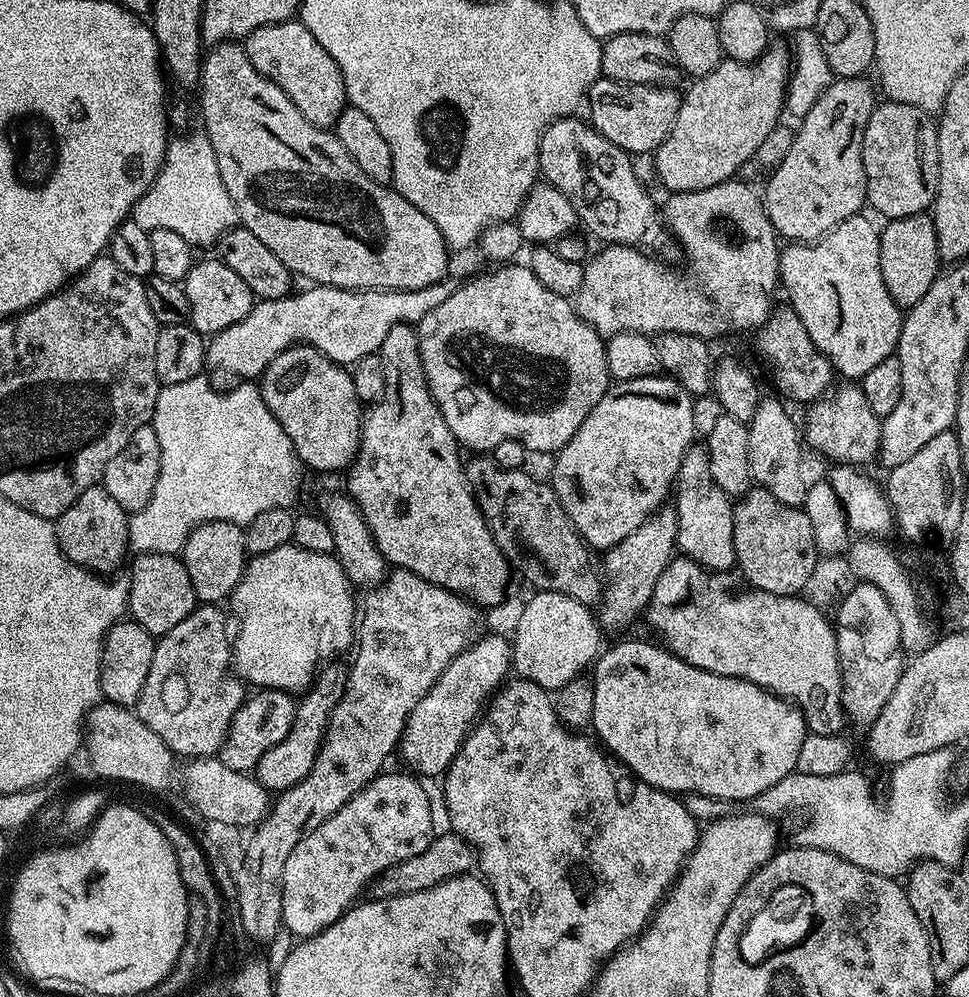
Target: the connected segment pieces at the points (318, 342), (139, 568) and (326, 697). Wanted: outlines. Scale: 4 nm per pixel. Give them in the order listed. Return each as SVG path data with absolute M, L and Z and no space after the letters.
M445 278L430 286L422 286L418 290L409 292L308 286L305 292L296 290L282 298L257 299L252 305L250 314L246 314L246 318L242 318L242 322L234 322L234 326L215 333L207 341L206 364L209 369L217 368L218 371L225 372L228 376L240 376L236 378L244 382L252 382L263 376L264 371L270 366L270 362L275 356L282 354L282 350L293 348L296 344L308 344L322 354L326 354L326 358L330 358L334 363L351 366L357 364L363 356L377 355L382 341L386 339L386 334L390 334L390 330L396 324L413 326L419 324L422 318L426 318L426 314L430 314L430 310L435 310L440 303L446 302L446 298L450 298L450 294L454 294L457 286L457 281L452 281L452 278Z
M146 552L137 555L135 559L136 565L132 568L132 580L127 581L128 612L131 619L143 626L152 637L159 638L170 630L174 630L174 626L178 626L182 618L186 618L197 608L198 601L194 594L194 586L190 582L190 574L186 574L186 566L179 555L168 556L164 552Z
M328 662L317 671L315 681L310 690L303 693L302 699L296 705L296 721L291 730L278 742L278 746L272 746L258 762L254 769L256 781L260 783L269 794L279 794L290 790L290 786L298 786L306 774L314 766L314 758L320 749L320 743L324 741L324 731L332 717L336 703L342 698L344 687L348 681L348 668L340 662Z

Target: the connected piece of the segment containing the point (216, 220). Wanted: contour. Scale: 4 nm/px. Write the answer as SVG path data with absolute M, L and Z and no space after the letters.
M196 130L192 140L173 139L164 155L164 165L154 182L138 198L130 217L142 230L175 230L194 246L215 245L216 239L226 230L237 227L236 207L226 194L222 174L218 174L218 158L214 158L214 146L210 146L203 131Z

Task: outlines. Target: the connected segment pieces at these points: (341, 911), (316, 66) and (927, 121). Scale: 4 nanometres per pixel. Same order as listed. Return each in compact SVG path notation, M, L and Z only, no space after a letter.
M403 771L387 772L358 790L322 826L310 830L286 858L286 870L282 870L282 918L283 927L293 937L317 936L338 922L361 899L363 888L365 891L386 869L422 854L434 839L432 804L427 790L420 785L423 783Z
M299 19L262 26L245 36L242 43L254 68L277 84L306 119L319 128L331 129L335 125L338 114L342 114L348 104L342 70L338 70L338 62L322 50L322 42L318 42Z
M885 99L877 103L862 134L862 166L866 170L867 203L888 220L906 218L910 214L928 212L938 190L940 159L938 158L937 121L918 106Z

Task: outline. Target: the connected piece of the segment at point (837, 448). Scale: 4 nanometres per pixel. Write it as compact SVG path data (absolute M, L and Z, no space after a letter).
M844 382L840 389L829 391L828 395L807 405L802 420L802 436L807 447L824 456L829 456L829 461L838 464L850 464L853 466L868 466L864 464L876 464L880 454L880 422L881 417L870 410L870 402L866 402L866 394L855 383Z

